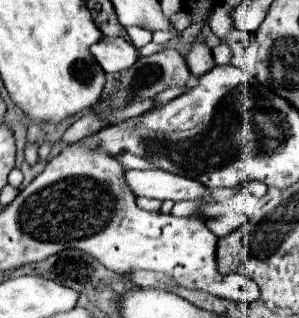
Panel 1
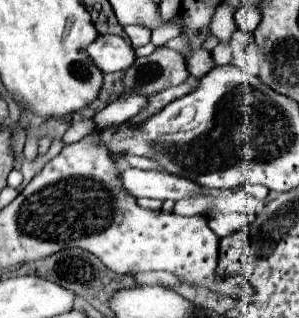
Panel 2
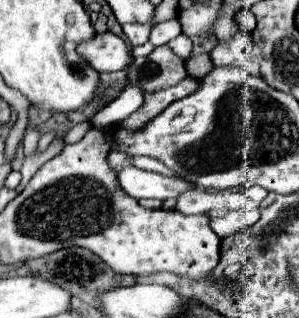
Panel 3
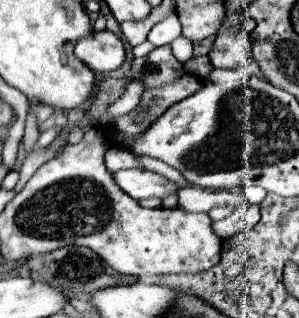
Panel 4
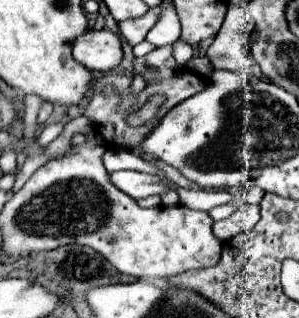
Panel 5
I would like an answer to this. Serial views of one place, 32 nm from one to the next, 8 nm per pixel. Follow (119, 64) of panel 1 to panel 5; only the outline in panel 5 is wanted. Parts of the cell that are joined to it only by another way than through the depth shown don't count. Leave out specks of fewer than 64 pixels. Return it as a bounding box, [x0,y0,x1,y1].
[72,30,122,72]

